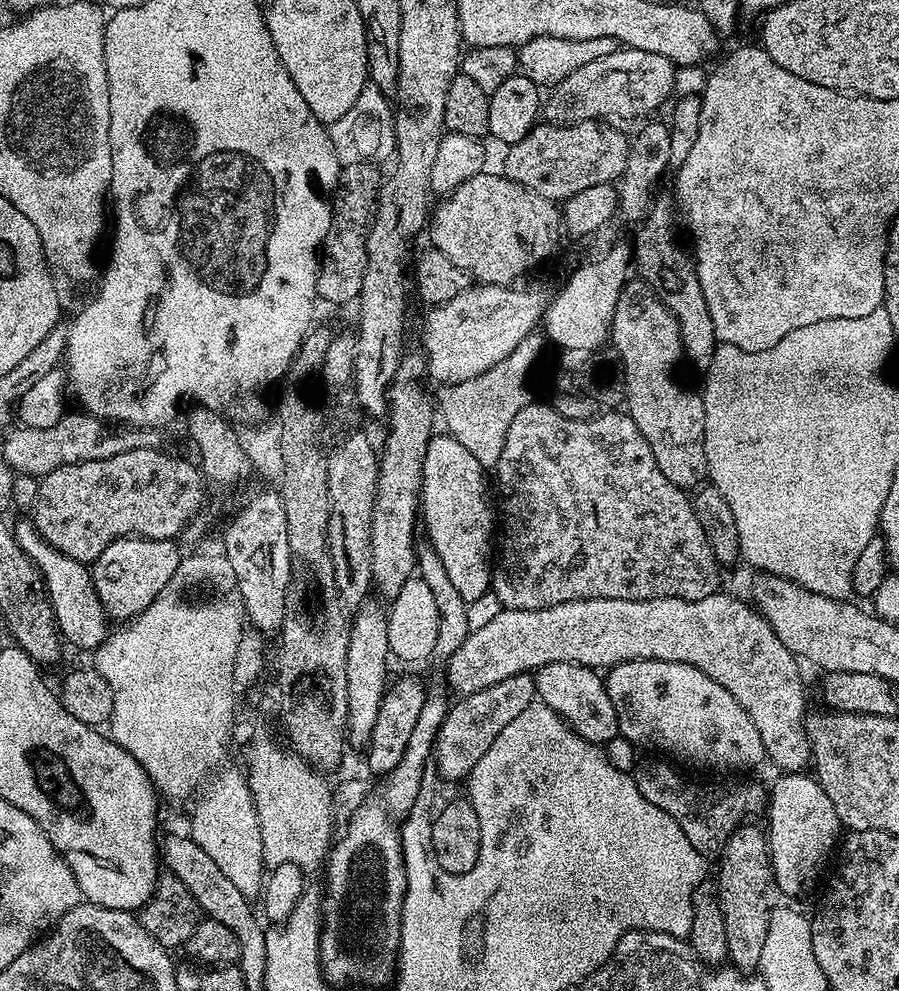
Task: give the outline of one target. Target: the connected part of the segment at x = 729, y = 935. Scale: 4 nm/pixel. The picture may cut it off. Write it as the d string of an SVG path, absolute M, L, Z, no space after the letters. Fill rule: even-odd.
M745 823L736 829L724 842L719 853L720 873L714 876L716 896L722 906L722 918L726 921L726 938L728 939L728 960L731 967L738 972L752 974L757 971L762 962L762 946L764 946L767 930L770 925L770 916L774 907L772 892L774 881L772 879L772 854L768 850L768 838L763 827Z

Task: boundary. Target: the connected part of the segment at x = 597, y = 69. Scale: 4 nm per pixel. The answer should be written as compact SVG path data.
M620 46L614 54L586 62L586 66L578 66L578 70L562 78L562 82L549 91L552 92L549 96L547 93L542 116L550 124L581 124L583 120L600 122L605 118L632 120L635 116L648 118L655 108L669 103L668 95L677 87L677 79L677 65L662 54Z

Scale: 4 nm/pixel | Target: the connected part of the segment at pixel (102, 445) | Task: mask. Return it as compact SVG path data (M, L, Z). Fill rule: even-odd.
M83 410L65 411L64 417L54 426L46 426L46 430L16 426L3 437L2 455L6 458L13 472L22 476L43 478L54 470L67 464L90 462L102 458L114 458L114 454L122 454L135 448L160 448L161 433L154 428L130 428L113 430L105 421L92 416ZM109 428L109 429L108 429ZM116 431L116 432L111 432Z

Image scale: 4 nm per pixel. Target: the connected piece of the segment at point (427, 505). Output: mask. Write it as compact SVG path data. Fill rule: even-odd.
M449 434L433 435L432 440L428 443L428 449L424 455L424 483L420 485L420 502L422 505L422 524L428 527L428 540L427 543L438 554L438 558L442 558L442 566L446 568L446 574L450 576L450 582L454 582L454 586L458 590L458 594L462 594L465 602L472 606L475 605L475 600L480 600L485 595L486 597L490 592L490 585L492 583L492 570L494 567L494 536L492 540L492 504L494 508L494 500L488 497L488 480L484 477L486 468L480 464L478 458L474 454L470 454L470 450L466 450L462 443L458 442L455 437Z

